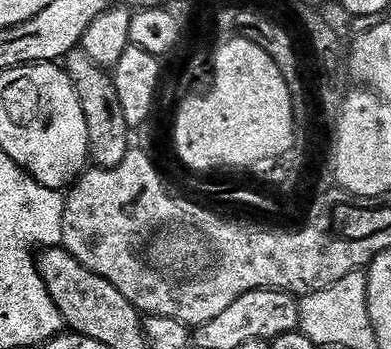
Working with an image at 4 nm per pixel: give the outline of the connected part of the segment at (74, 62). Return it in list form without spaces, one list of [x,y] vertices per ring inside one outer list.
[[[81,48],[69,51],[61,65],[73,84],[73,92],[77,92],[77,100],[81,100],[81,112],[85,112],[85,128],[89,128],[90,161],[100,170],[121,164],[130,150],[127,140],[129,127],[125,112],[121,112],[121,100],[117,100],[114,77],[104,67],[93,64],[93,60]]]

